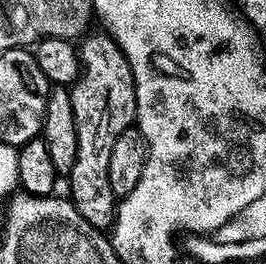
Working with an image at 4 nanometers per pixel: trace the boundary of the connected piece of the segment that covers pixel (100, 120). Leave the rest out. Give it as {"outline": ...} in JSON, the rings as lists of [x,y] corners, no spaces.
{"outline":[[[105,31],[93,33],[81,38],[80,76],[70,89],[72,115],[76,119],[76,163],[72,163],[72,171],[68,175],[68,181],[70,181],[68,197],[74,202],[76,211],[80,211],[82,218],[93,229],[106,231],[113,226],[116,216],[116,198],[110,182],[112,147],[116,147],[116,139],[120,139],[120,135],[135,124],[138,108],[136,107],[136,87],[132,67],[124,55],[124,51],[114,42],[109,33]]]}

